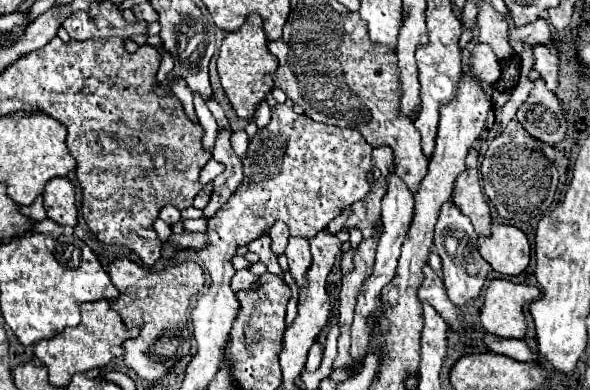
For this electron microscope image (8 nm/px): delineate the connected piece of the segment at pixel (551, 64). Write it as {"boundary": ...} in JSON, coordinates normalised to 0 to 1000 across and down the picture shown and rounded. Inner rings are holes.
{"boundary":[[[908,113],[902,123],[905,133],[905,179],[919,195],[919,205],[925,210],[929,231],[942,231],[946,226],[946,144],[936,138],[936,128],[922,113]]]}

